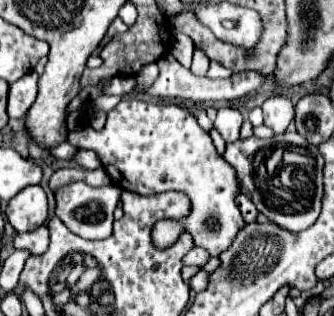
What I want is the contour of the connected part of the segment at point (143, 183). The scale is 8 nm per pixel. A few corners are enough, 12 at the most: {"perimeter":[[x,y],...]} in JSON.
{"perimeter":[[121,99],[101,131],[69,133],[125,189],[183,191],[159,221],[219,257],[245,225],[233,167],[179,105]]}

